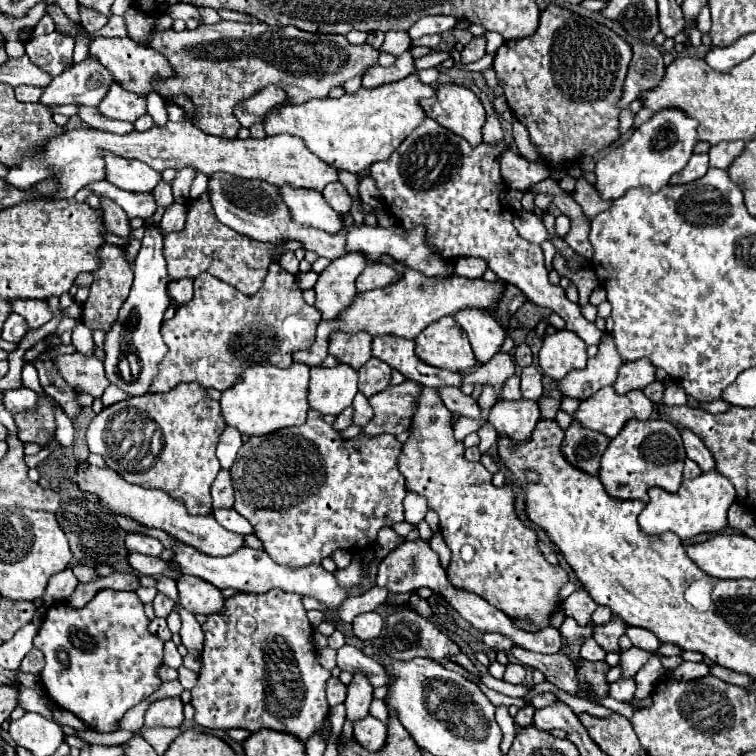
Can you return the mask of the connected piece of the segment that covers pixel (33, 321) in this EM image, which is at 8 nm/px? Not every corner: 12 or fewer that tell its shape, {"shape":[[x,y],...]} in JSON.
{"shape":[[21,300],[11,310],[21,314],[31,330],[53,318],[45,300]]}

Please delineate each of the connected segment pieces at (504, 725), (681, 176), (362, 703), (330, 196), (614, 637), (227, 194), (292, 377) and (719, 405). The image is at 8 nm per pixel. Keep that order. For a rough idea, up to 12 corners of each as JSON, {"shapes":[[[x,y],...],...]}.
{"shapes":[[[508,707],[495,710],[495,720],[503,738],[501,752],[506,755],[515,738],[514,719]],[[693,154],[683,172],[671,176],[671,184],[685,184],[709,170],[707,154]],[[355,672],[345,700],[347,718],[369,714],[373,686]],[[341,182],[323,190],[325,200],[339,214],[351,210],[351,196]],[[617,616],[595,626],[593,638],[605,652],[619,652],[625,624]],[[209,176],[215,216],[259,242],[297,240],[335,260],[345,236],[297,226],[279,188]],[[255,364],[223,392],[247,436],[305,424],[309,370]],[[724,400],[700,403],[712,414],[726,412],[732,406]]]}

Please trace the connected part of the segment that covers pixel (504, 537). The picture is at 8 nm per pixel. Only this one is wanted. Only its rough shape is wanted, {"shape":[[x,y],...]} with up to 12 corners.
{"shape":[[421,386],[397,466],[455,588],[545,628],[569,582]]}

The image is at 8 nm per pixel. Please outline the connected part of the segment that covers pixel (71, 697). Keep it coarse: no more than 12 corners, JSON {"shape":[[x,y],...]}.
{"shape":[[135,592],[47,610],[51,702],[115,732],[163,684]]}

